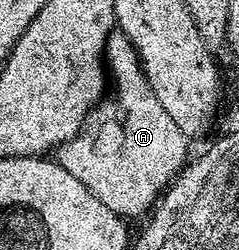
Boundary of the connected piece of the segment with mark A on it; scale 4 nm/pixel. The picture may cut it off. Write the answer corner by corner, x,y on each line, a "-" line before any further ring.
112,31
105,59
110,74
111,71
115,74
115,99
108,98
92,110
79,134
59,146
57,162
113,213
120,217
146,216
189,156
185,148
179,147
181,136
177,125
161,109
161,101
157,101
157,93
153,93
139,64
139,54
123,31

